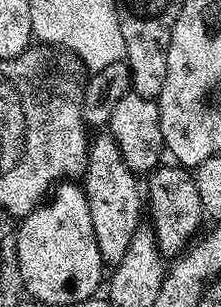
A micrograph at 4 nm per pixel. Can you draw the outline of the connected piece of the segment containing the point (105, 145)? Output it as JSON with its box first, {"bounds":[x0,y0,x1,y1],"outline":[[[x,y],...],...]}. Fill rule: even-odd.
{"bounds":[83,133,143,265],"outline":[[[97,133],[90,138],[83,186],[85,188],[85,195],[89,198],[91,229],[95,229],[95,241],[99,245],[99,257],[102,264],[111,265],[111,257],[113,257],[113,265],[123,261],[123,253],[127,253],[127,245],[131,245],[131,237],[142,224],[143,187],[139,179],[137,183],[137,179],[138,176],[129,168],[127,161],[123,161],[123,155],[119,153],[119,145],[115,145],[115,137],[113,135]]]}

